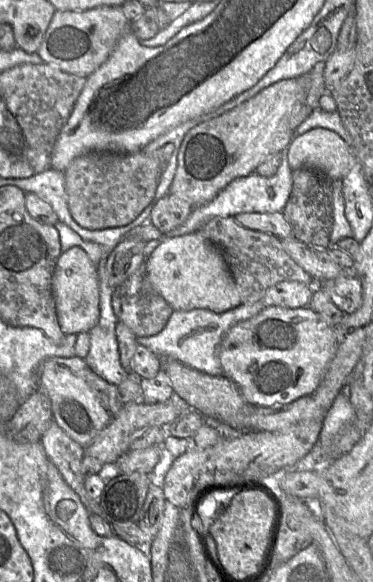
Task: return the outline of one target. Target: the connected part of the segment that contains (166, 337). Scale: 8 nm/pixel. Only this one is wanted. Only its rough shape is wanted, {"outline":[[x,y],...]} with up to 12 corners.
{"outline":[[264,303],[222,313],[173,310],[136,343],[208,375],[223,375],[224,334]]}

